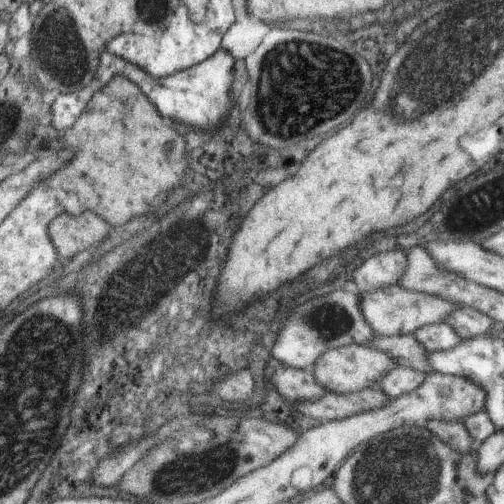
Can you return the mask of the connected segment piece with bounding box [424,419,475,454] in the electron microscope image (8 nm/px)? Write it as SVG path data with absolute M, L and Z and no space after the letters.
M432 419L424 425L434 437L448 443L448 446L457 450L457 453L468 454L475 448L475 443L470 436L469 430L461 421L444 422Z

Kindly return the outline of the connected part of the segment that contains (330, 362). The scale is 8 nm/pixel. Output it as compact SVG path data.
M348 345L328 350L313 364L315 380L326 392L339 395L360 394L367 388L379 387L381 377L398 366L395 358L385 350L366 345Z

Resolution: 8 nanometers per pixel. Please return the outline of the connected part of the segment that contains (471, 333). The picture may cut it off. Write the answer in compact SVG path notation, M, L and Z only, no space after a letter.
M461 306L444 323L448 323L463 339L468 340L474 337L492 336L494 322L495 320L478 309L472 311L470 308Z

